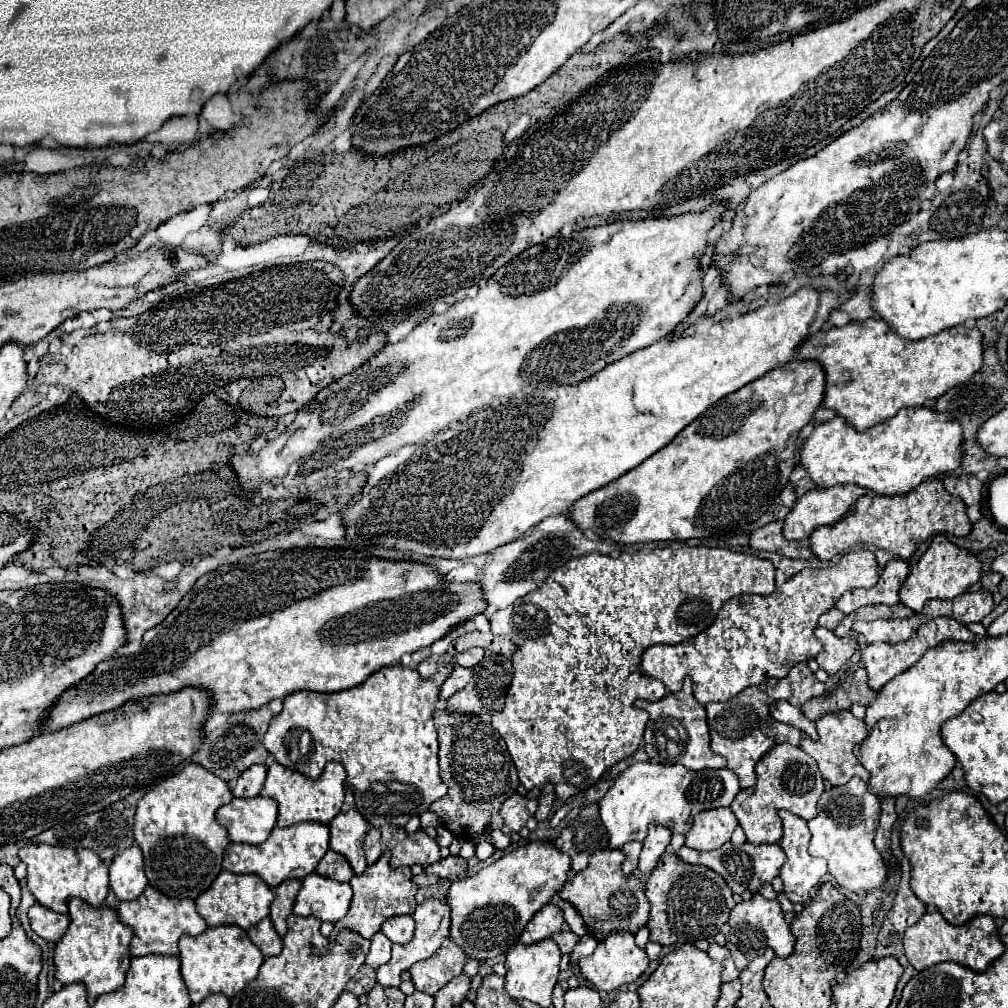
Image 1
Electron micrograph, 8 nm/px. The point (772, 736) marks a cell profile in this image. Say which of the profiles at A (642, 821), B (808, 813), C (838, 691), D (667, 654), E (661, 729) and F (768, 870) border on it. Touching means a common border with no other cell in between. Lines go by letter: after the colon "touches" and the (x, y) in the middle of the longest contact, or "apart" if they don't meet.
A: touches (736, 776)
B: touches (762, 757)
C: touches (815, 696)
D: touches (756, 684)
E: touches (710, 739)
F: apart

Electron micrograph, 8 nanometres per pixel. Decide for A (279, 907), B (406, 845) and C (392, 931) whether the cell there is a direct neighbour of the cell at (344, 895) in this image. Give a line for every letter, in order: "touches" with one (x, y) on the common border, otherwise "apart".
A: touches (296, 896)
B: apart
C: apart

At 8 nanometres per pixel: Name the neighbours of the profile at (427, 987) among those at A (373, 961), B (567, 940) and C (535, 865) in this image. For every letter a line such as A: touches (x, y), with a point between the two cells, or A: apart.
A: apart
B: apart
C: touches (459, 946)

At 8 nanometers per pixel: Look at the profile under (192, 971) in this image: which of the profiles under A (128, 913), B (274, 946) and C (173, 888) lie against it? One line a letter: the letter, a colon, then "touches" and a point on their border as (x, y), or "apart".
A: touches (188, 934)
B: touches (255, 944)
C: apart

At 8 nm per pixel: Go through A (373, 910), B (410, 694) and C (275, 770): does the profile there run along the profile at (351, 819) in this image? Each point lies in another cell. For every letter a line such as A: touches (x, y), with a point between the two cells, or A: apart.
A: touches (362, 872)
B: touches (356, 805)
C: touches (341, 806)

